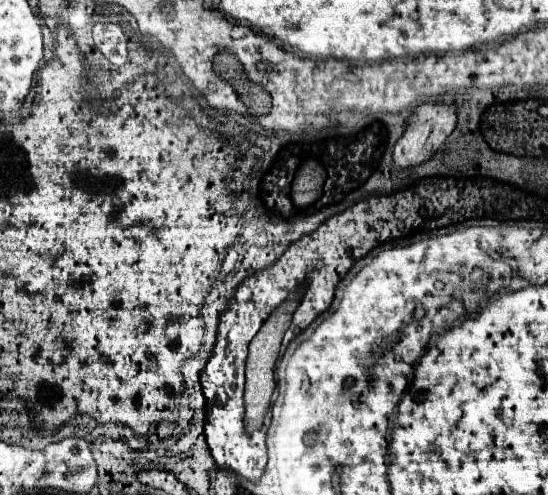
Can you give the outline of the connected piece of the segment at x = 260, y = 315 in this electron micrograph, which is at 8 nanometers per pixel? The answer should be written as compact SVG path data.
M431 177L415 187L409 187L393 195L367 197L351 209L347 209L345 213L327 219L315 233L295 241L285 251L285 255L279 257L277 263L245 279L237 287L235 297L229 303L229 309L221 315L213 355L209 357L205 371L201 373L203 395L207 399L209 409L205 421L205 437L215 463L245 479L253 479L255 469L267 463L265 443L259 437L253 437L251 441L243 429L245 359L251 339L257 335L257 331L269 319L269 315L281 303L285 303L287 295L301 293L301 299L293 311L283 345L289 345L289 341L295 339L295 335L303 333L323 311L329 309L335 297L337 283L347 275L351 265L363 259L373 247L385 241L393 241L399 235L411 235L413 231L425 233L437 227L477 219L483 209L483 203L479 201L481 187L477 187L477 183L471 183L471 179L453 177Z

